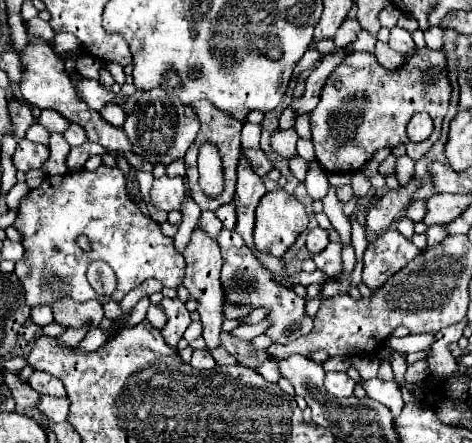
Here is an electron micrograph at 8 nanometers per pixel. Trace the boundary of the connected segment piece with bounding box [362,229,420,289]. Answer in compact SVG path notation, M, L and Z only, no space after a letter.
M388 229L378 235L376 241L368 243L364 251L364 271L362 281L374 289L380 287L388 275L394 275L400 271L402 265L410 263L420 249L408 241L400 231Z

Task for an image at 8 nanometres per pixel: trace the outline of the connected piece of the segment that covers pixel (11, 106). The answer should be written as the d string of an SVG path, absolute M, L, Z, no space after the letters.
M14 99L8 103L8 111L10 111L10 121L12 121L12 131L18 139L22 139L28 131L30 125L36 123L32 111L28 105L24 105L20 99Z

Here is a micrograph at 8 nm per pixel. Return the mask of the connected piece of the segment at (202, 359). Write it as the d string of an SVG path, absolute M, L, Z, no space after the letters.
M196 349L194 355L192 355L190 365L192 365L194 369L212 369L212 367L216 365L216 361L212 359L212 355L210 355L208 349Z

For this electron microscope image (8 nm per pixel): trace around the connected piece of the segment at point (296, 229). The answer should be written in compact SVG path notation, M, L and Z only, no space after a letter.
M284 189L268 191L258 209L256 209L256 227L254 227L254 243L262 253L270 253L276 257L282 257L288 247L296 241L296 237L308 227L308 215L304 205Z

